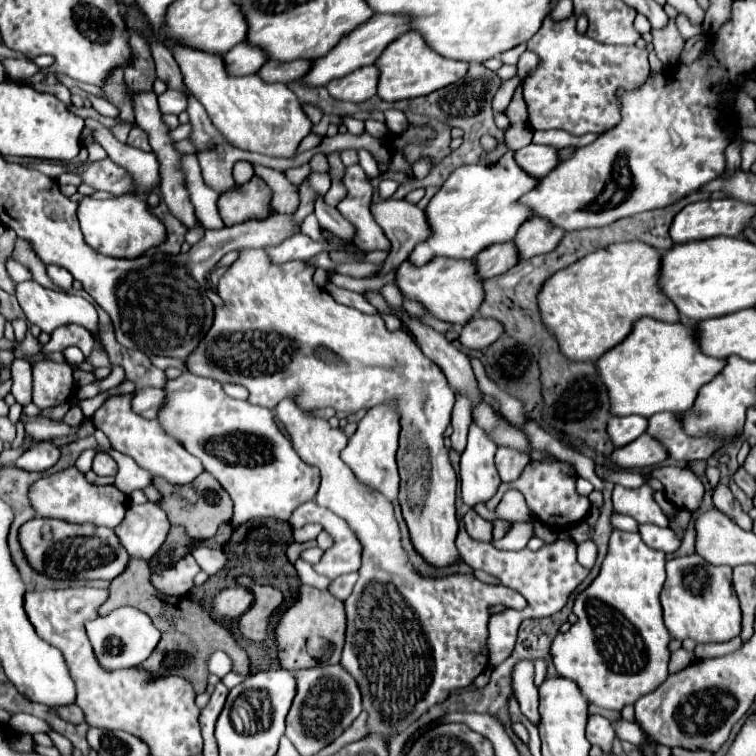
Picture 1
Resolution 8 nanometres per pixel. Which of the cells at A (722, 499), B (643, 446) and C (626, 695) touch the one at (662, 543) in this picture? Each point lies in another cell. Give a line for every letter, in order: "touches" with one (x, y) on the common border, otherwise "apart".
A: apart
B: apart
C: touches (648, 545)

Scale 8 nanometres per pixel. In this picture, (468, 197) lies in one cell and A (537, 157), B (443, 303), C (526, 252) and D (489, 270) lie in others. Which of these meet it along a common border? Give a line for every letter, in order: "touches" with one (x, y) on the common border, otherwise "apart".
A: touches (522, 169)
B: touches (434, 258)
C: touches (520, 225)
D: touches (489, 246)

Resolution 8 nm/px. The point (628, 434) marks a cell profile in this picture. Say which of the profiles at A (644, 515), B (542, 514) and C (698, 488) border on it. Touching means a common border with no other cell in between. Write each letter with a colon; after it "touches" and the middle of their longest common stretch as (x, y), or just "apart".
A: apart
B: apart
C: apart

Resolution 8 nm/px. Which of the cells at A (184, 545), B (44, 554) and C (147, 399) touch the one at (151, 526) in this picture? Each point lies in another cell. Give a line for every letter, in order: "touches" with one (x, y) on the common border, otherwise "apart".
A: touches (161, 544)
B: touches (120, 543)
C: apart

